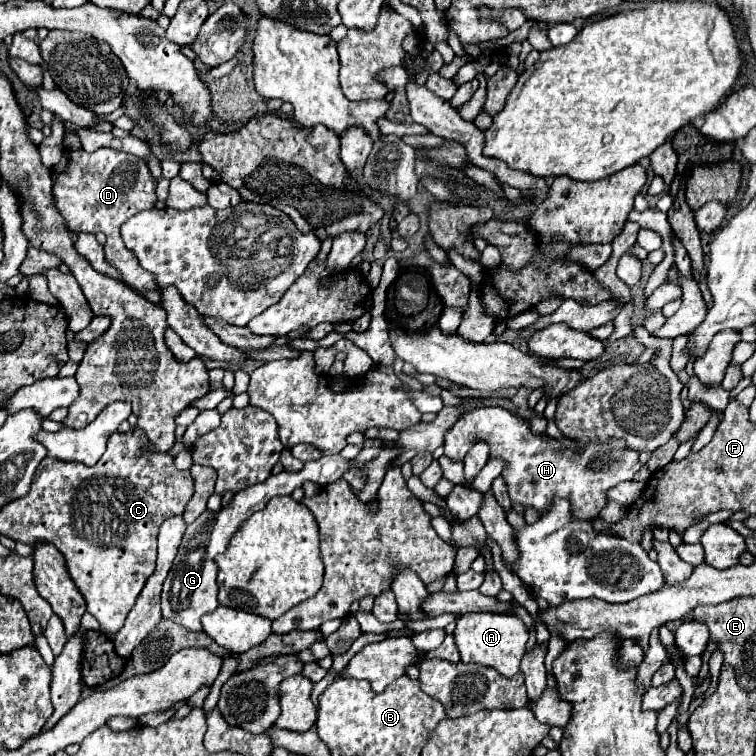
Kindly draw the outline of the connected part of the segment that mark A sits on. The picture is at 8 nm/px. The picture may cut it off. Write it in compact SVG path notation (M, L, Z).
M477 612L461 616L457 620L453 636L461 654L461 662L475 662L481 666L489 666L495 668L501 676L511 678L519 672L519 662L525 654L529 630L517 616L497 614L497 612Z

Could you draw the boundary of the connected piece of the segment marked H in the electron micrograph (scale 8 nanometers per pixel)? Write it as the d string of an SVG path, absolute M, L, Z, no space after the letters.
M503 408L467 410L445 434L443 454L451 460L463 460L467 450L477 442L489 444L491 460L507 462L503 478L513 502L545 512L555 496L567 498L571 502L571 514L577 520L593 520L597 512L607 504L605 492L619 482L633 480L635 472L641 468L637 460L639 452L625 450L625 442L621 440L611 440L605 444L581 444L581 448L575 452L575 440L565 438L565 442L561 444L561 440L555 440L547 434L535 436L525 420Z

